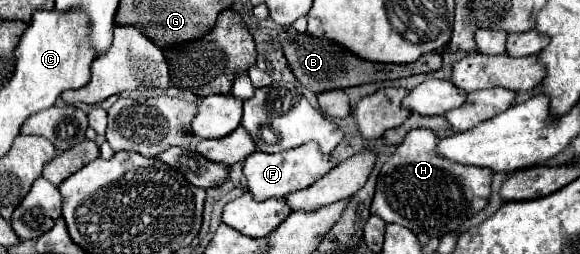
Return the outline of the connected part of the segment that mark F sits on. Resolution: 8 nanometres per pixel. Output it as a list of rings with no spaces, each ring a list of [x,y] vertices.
[[[307,142],[295,150],[281,152],[281,154],[267,154],[267,152],[253,152],[243,166],[243,174],[249,182],[249,192],[257,200],[267,198],[283,198],[291,192],[309,188],[315,184],[323,174],[327,174],[333,168],[331,156],[323,154],[317,146],[317,142]]]

